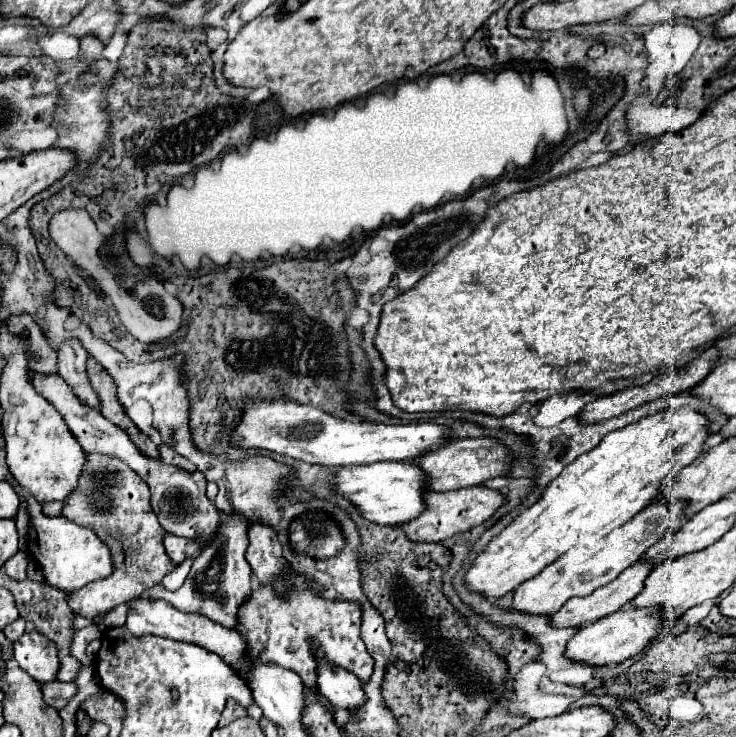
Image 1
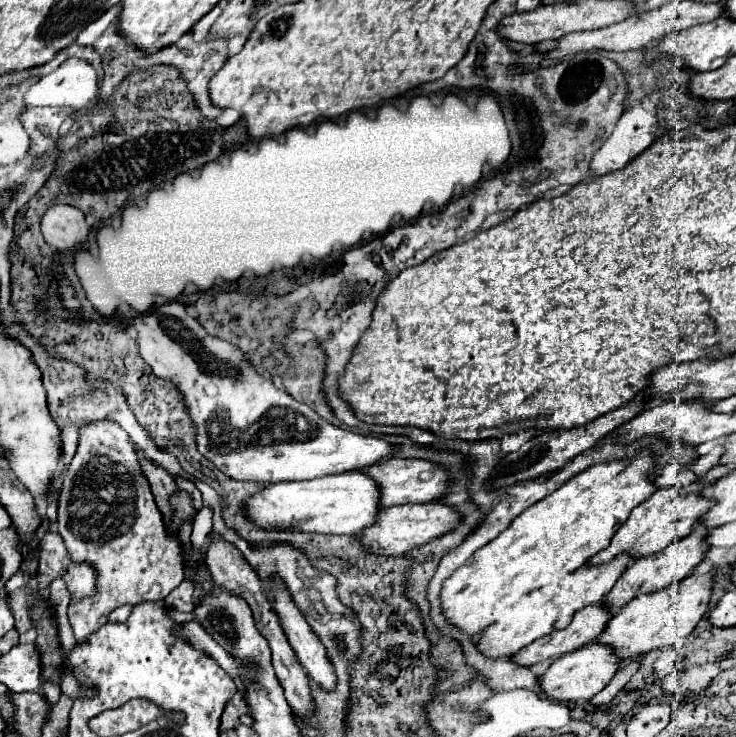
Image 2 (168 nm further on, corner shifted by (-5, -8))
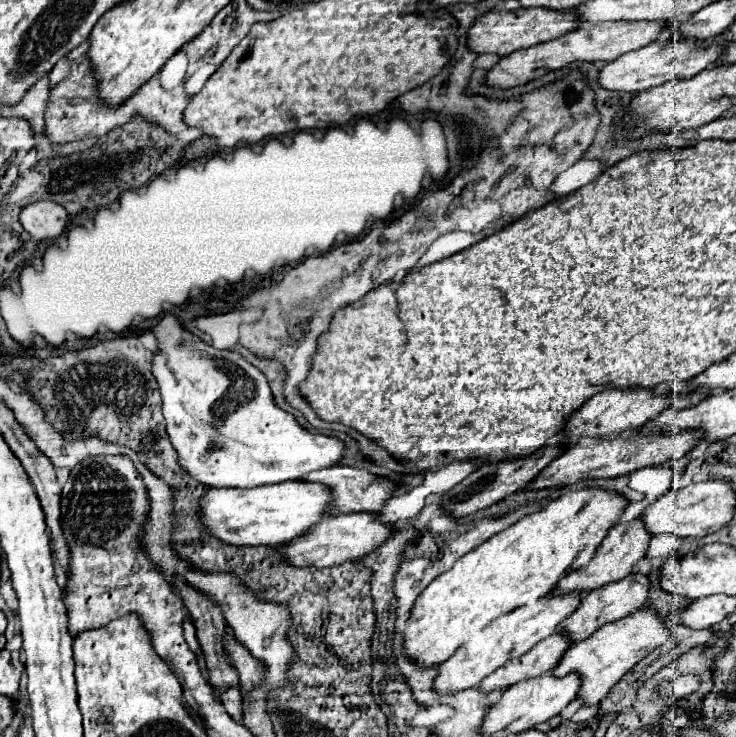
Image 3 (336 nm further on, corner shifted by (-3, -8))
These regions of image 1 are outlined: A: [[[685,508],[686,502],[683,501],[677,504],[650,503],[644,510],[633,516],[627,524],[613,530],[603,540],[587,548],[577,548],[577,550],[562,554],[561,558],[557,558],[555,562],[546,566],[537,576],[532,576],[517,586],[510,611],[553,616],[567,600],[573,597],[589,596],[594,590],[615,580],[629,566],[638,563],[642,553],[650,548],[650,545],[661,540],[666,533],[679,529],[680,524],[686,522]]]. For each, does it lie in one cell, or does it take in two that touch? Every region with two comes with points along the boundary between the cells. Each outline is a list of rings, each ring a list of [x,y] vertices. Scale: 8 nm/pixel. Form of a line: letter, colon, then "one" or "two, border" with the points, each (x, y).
A: one

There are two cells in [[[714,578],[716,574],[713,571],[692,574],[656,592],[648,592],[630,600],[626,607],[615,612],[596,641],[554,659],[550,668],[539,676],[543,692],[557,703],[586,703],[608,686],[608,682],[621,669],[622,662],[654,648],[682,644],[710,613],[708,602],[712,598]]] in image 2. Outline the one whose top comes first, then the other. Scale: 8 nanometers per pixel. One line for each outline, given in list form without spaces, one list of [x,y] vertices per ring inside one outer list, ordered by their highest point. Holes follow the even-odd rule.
[[[713,571],[692,574],[656,592],[648,592],[630,600],[626,607],[621,607],[615,612],[606,629],[597,636],[596,642],[611,647],[620,662],[641,653],[648,653],[654,648],[682,644],[692,632],[695,632],[699,622],[710,613],[708,602],[712,598],[714,578],[716,574]]]
[[[589,642],[584,646],[555,658],[550,668],[540,675],[539,683],[543,692],[557,703],[586,703],[608,686],[608,682],[621,669],[619,657],[612,652],[607,644]]]

